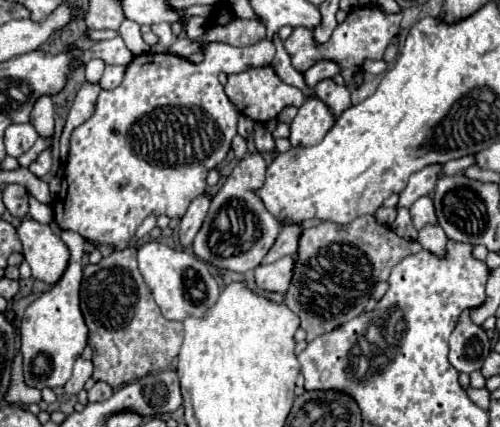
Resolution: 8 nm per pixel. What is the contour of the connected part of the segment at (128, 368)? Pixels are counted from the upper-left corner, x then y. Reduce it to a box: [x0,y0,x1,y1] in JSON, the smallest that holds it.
[80,247,182,389]

